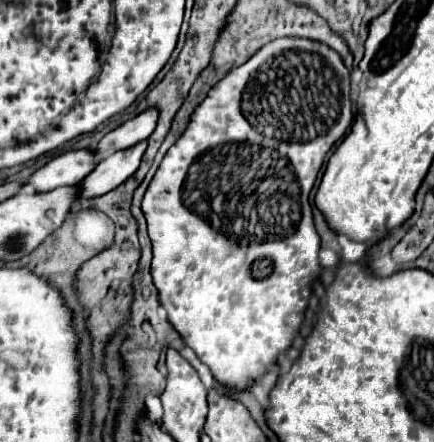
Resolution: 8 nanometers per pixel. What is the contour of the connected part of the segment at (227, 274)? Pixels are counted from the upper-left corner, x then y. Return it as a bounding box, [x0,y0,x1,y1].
[142,37,352,389]

